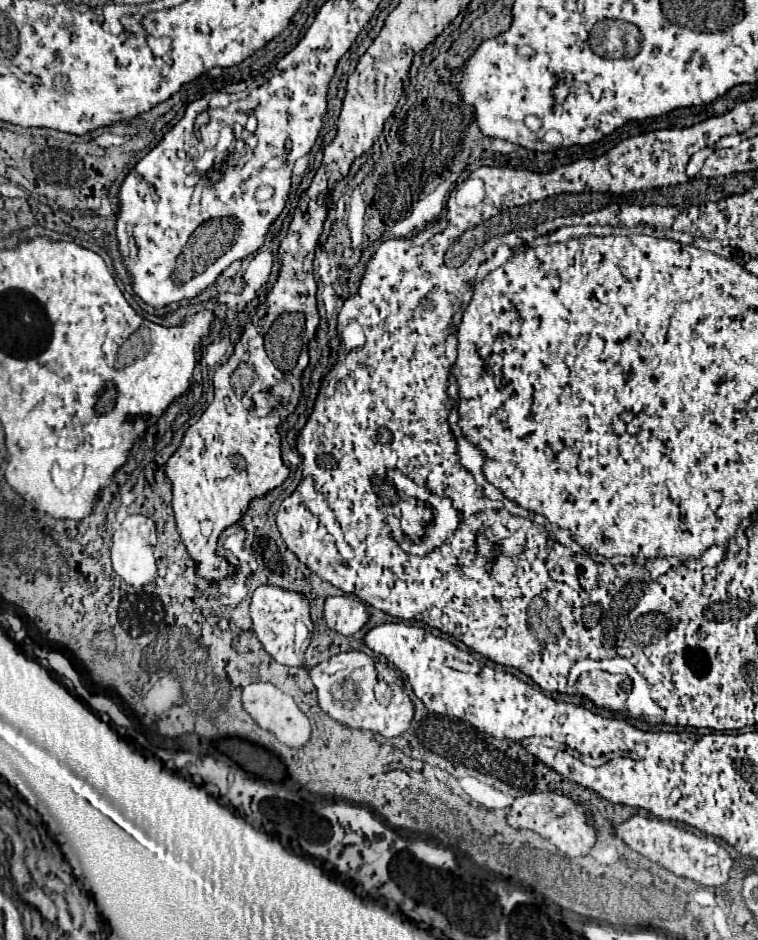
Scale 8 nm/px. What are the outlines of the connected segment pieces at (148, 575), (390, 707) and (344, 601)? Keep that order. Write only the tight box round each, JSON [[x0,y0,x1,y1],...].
[[112,515,158,587],[308,651,414,737],[324,597,368,635]]

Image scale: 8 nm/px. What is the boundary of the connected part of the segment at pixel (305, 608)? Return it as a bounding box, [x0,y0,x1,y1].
[250,585,314,667]

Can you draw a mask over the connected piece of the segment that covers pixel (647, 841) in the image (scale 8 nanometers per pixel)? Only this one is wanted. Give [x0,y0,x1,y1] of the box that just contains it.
[616,815,732,887]

